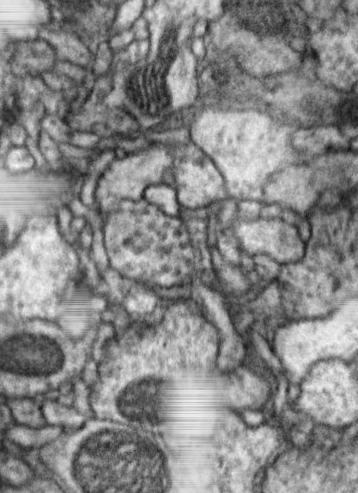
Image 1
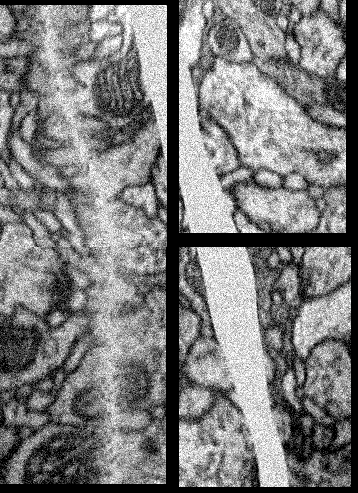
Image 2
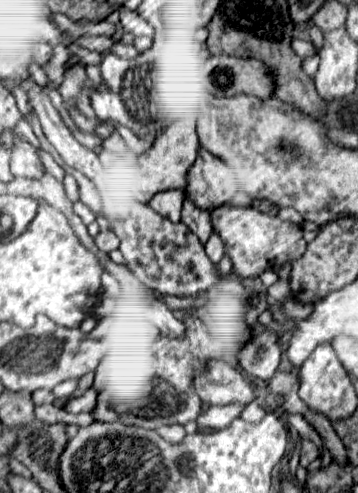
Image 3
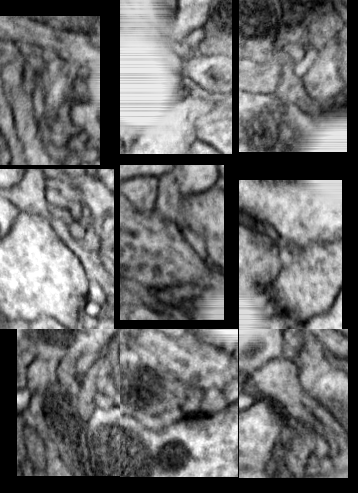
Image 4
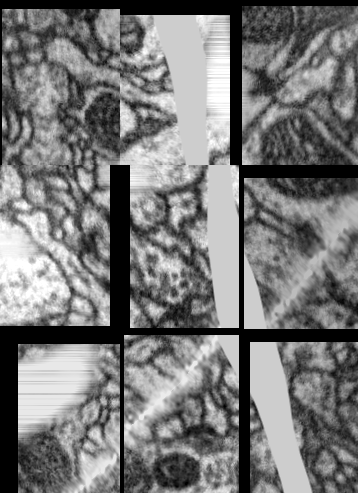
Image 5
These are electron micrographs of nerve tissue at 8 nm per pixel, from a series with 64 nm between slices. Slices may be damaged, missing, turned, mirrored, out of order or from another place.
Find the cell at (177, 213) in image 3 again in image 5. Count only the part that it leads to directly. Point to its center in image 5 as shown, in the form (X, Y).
(143, 207)

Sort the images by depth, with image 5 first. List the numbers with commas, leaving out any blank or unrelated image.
5, 4, 3, 2, 1

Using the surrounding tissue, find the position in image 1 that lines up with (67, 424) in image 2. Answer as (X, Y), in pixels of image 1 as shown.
(114, 422)

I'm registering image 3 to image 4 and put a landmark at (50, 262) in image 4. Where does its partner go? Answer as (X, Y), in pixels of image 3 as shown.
(59, 261)

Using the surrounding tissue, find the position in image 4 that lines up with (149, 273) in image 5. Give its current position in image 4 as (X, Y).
(130, 248)

